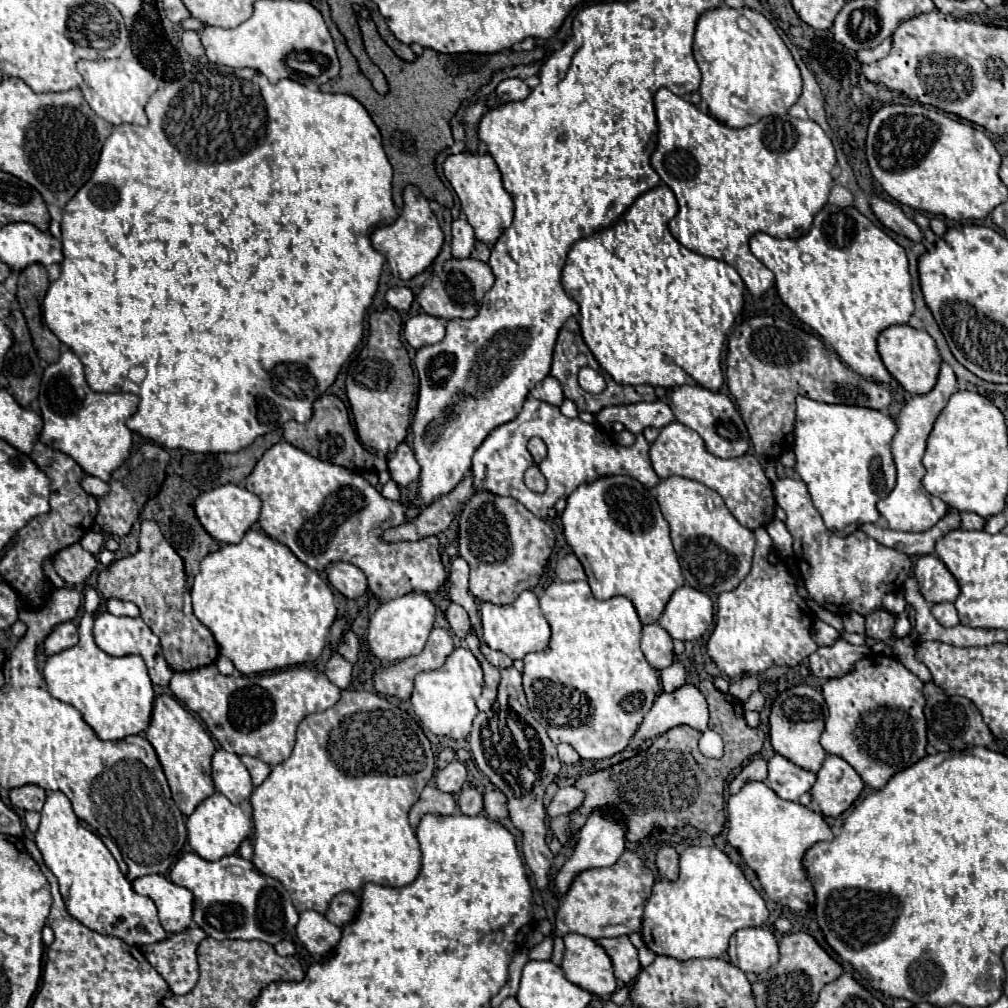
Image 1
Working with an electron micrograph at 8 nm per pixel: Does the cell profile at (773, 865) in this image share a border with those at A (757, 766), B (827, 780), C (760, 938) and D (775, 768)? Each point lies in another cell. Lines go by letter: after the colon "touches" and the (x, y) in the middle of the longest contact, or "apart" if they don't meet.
A: touches (746, 783)
B: touches (821, 814)
C: apart
D: touches (777, 794)

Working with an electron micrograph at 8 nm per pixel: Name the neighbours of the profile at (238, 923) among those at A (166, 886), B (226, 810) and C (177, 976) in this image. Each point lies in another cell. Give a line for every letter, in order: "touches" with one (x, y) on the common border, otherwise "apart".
A: touches (189, 891)
B: touches (208, 859)
C: touches (201, 929)

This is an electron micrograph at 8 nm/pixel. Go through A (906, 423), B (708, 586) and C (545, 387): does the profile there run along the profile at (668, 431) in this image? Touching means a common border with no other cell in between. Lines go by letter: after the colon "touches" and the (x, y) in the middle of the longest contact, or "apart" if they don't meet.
A: apart
B: touches (713, 491)
C: apart

